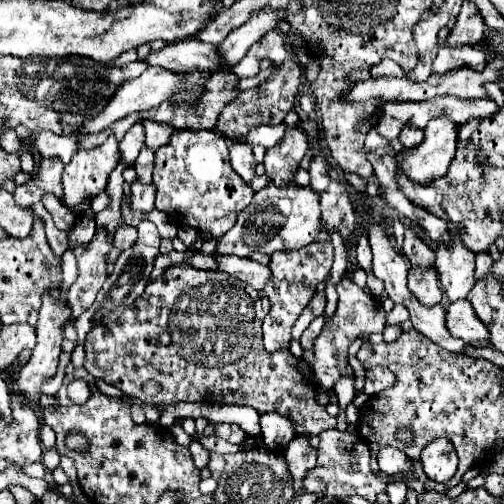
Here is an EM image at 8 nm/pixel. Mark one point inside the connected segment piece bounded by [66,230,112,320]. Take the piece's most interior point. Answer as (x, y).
(92, 274)

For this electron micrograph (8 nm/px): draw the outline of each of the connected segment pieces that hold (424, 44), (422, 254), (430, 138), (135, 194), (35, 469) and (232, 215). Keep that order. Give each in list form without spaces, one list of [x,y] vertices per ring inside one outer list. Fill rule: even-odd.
[[[442,8],[438,12],[434,12],[430,18],[420,20],[413,28],[414,41],[418,48],[419,56],[422,48],[435,48],[438,51],[438,32],[448,24],[448,12],[444,12]]]
[[[414,226],[406,228],[402,252],[410,260],[410,264],[424,264],[424,268],[434,264],[434,250],[418,236]]]
[[[444,116],[430,120],[424,128],[424,140],[416,148],[404,148],[396,154],[398,168],[416,184],[430,184],[448,172],[456,152],[456,124]]]
[[[140,182],[132,184],[130,208],[132,210],[140,210],[140,212],[154,210],[154,188],[152,188],[152,184],[148,184],[148,186],[140,184]]]
[[[34,462],[34,464],[28,464],[28,466],[22,466],[20,468],[26,476],[32,476],[32,478],[44,478],[46,476],[46,468],[42,462]]]
[[[174,132],[170,142],[156,152],[154,162],[154,188],[156,188],[156,208],[166,212],[176,226],[190,226],[200,232],[208,232],[214,238],[224,236],[234,224],[236,216],[252,202],[254,190],[250,184],[240,180],[240,176],[232,170],[228,160],[228,144],[224,136],[214,132]]]

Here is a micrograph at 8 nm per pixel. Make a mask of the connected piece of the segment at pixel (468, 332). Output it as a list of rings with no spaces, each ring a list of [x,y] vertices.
[[[456,300],[446,308],[446,328],[452,336],[464,340],[466,344],[488,344],[490,332],[476,316],[468,300]]]

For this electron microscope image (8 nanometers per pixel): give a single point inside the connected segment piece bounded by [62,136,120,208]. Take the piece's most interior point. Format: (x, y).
(87, 174)

